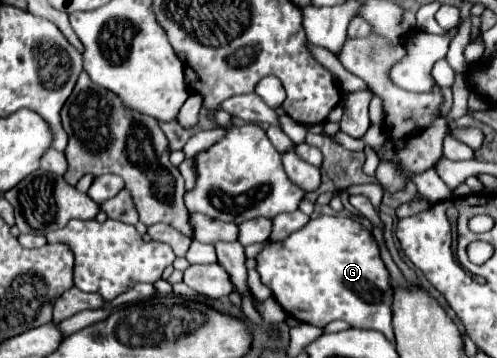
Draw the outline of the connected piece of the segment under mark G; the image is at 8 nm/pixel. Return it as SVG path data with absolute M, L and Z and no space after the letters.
M320 216L312 218L304 228L296 230L282 242L270 242L256 258L258 274L262 282L272 290L278 304L290 318L298 322L326 326L332 320L344 320L352 328L368 328L382 332L390 342L394 342L392 330L392 302L394 286L390 272L386 270L380 248L372 232L368 232L360 222L346 216Z

